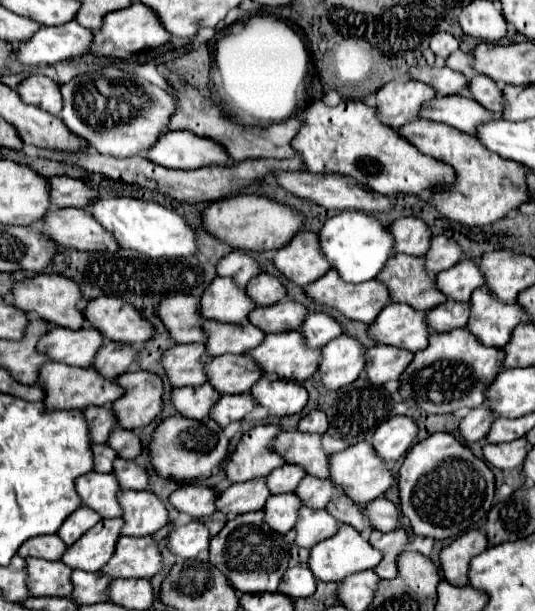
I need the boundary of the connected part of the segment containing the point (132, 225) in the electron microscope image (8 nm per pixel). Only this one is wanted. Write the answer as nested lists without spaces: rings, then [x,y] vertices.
[[[99,198],[87,210],[95,216],[95,220],[99,220],[105,230],[115,236],[123,248],[131,248],[155,258],[185,258],[199,252],[195,228],[173,208],[161,206],[157,202],[143,202],[137,198]]]

